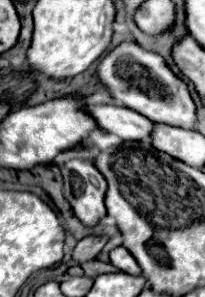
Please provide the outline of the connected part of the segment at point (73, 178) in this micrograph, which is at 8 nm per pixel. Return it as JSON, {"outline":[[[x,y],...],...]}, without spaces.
{"outline":[[[70,159],[62,167],[64,197],[76,211],[76,217],[86,227],[96,227],[106,215],[104,193],[106,179],[92,161]]]}

